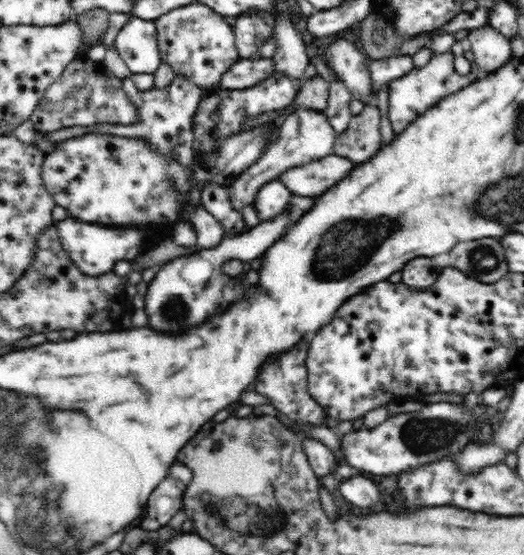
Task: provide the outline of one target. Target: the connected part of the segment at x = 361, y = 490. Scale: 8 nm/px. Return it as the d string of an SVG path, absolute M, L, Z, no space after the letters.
M363 473L342 481L339 493L345 498L345 501L359 508L371 508L375 502L379 502L379 496L381 496L377 483Z

